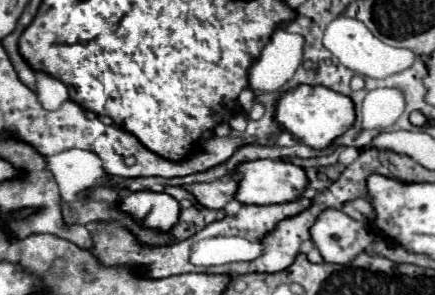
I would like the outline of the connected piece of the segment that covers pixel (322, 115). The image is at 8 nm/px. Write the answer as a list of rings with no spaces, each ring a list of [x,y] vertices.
[[[299,85],[297,89],[291,89],[279,97],[275,119],[301,143],[313,149],[327,149],[339,135],[355,125],[355,105],[347,95],[331,91],[323,85]]]

